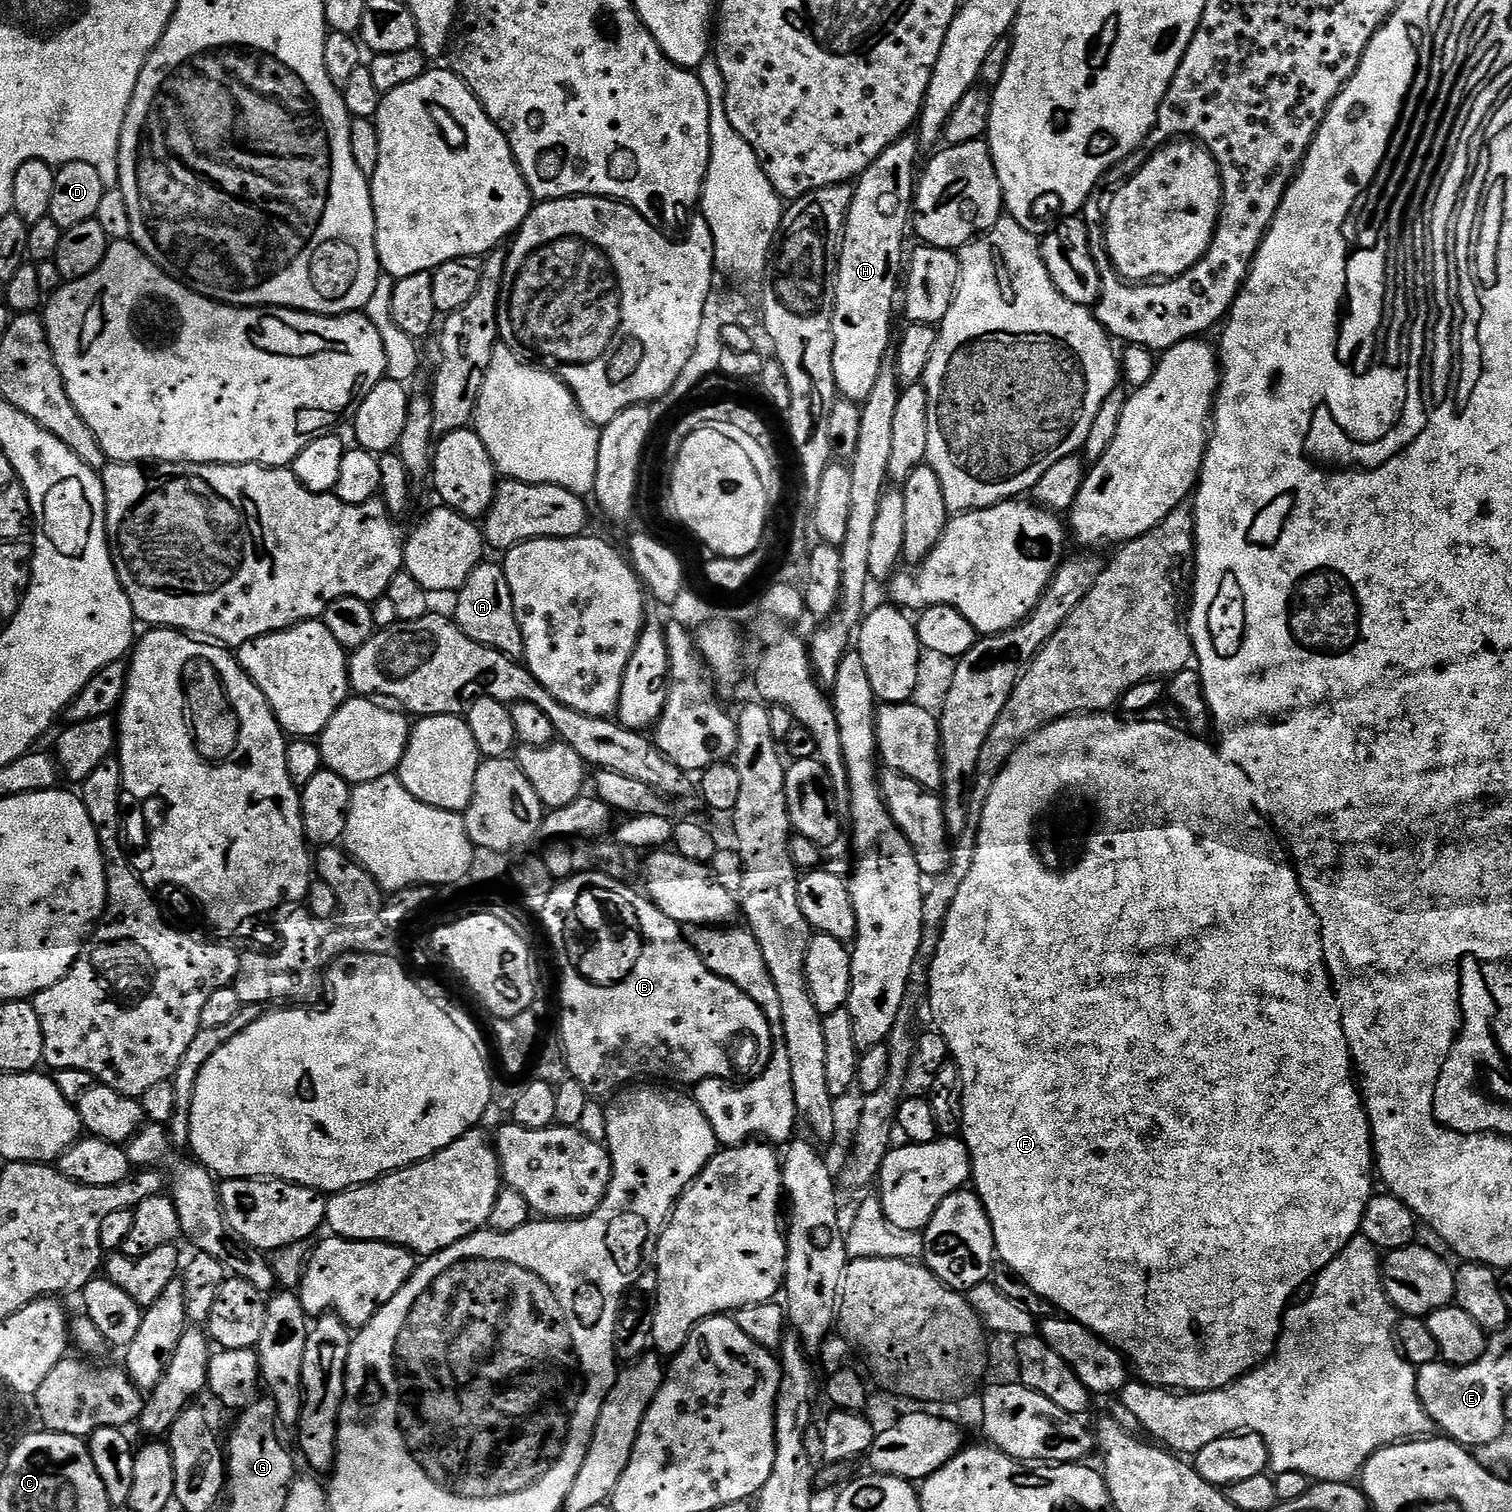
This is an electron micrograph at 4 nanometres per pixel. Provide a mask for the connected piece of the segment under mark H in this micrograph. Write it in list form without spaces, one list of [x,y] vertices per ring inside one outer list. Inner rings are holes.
[[[912,134],[903,136],[903,138],[900,139],[898,142],[894,142],[894,146],[890,146],[886,150],[882,150],[882,154],[878,154],[878,158],[874,161],[874,163],[872,163],[872,165],[869,166],[866,169],[866,171],[864,171],[860,175],[860,177],[858,177],[858,179],[855,181],[854,191],[852,194],[852,201],[850,202],[850,210],[848,211],[848,217],[846,218],[846,222],[844,223],[844,241],[842,241],[842,243],[840,244],[840,261],[838,262],[838,270],[836,271],[836,289],[834,290],[834,302],[832,303],[832,381],[834,381],[836,383],[837,393],[839,393],[839,395],[841,397],[843,397],[843,399],[853,400],[853,402],[858,405],[863,404],[864,400],[866,398],[870,398],[870,390],[872,389],[872,387],[874,387],[874,382],[878,382],[878,374],[882,370],[882,362],[884,361],[884,359],[887,359],[890,354],[890,344],[889,344],[889,348],[888,348],[888,342],[891,340],[891,338],[893,341],[893,338],[894,338],[894,332],[893,332],[893,336],[892,336],[892,303],[894,303],[895,300],[897,303],[897,300],[898,300],[898,284],[897,284],[897,288],[896,288],[896,279],[898,279],[899,276],[901,279],[902,265],[905,263],[905,260],[906,260],[906,252],[905,252],[905,256],[904,256],[904,231],[906,231],[906,230],[909,231],[910,217],[914,211],[914,189],[918,183],[918,164],[917,164],[917,168],[916,168],[916,154],[917,153],[920,154],[921,150],[922,149],[919,145],[915,135],[912,135]]]

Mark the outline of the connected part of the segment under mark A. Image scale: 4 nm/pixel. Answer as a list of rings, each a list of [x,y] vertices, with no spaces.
[[[482,562],[466,578],[466,582],[455,593],[456,613],[454,619],[458,627],[474,642],[490,646],[511,660],[523,661],[524,639],[514,614],[514,598],[510,594],[510,582],[506,582],[503,563]]]

